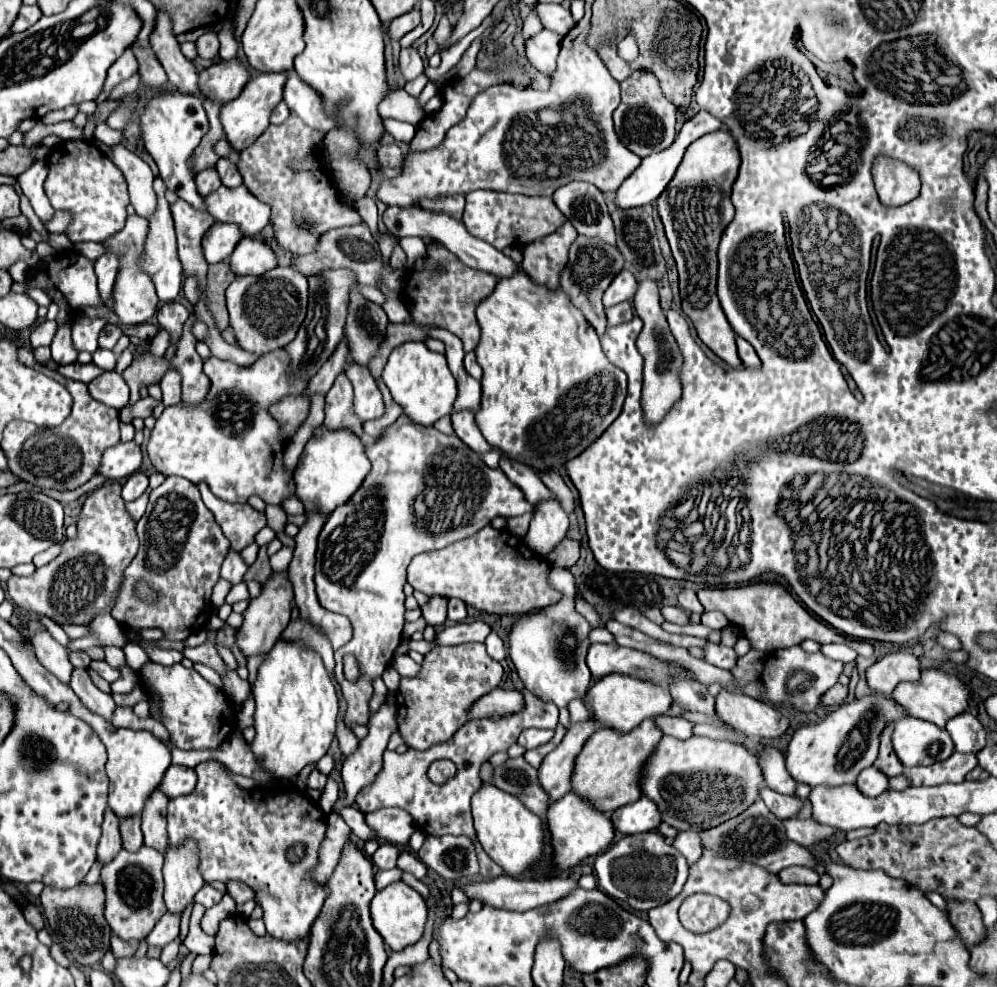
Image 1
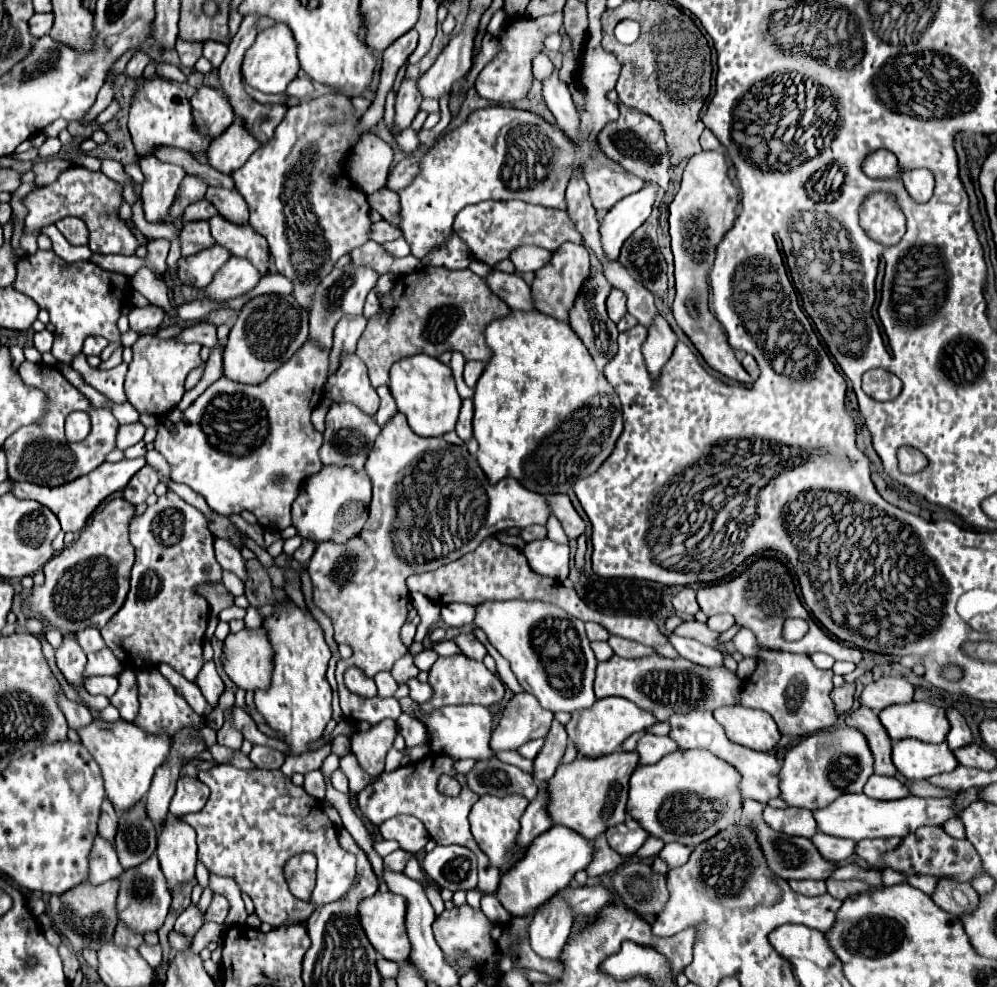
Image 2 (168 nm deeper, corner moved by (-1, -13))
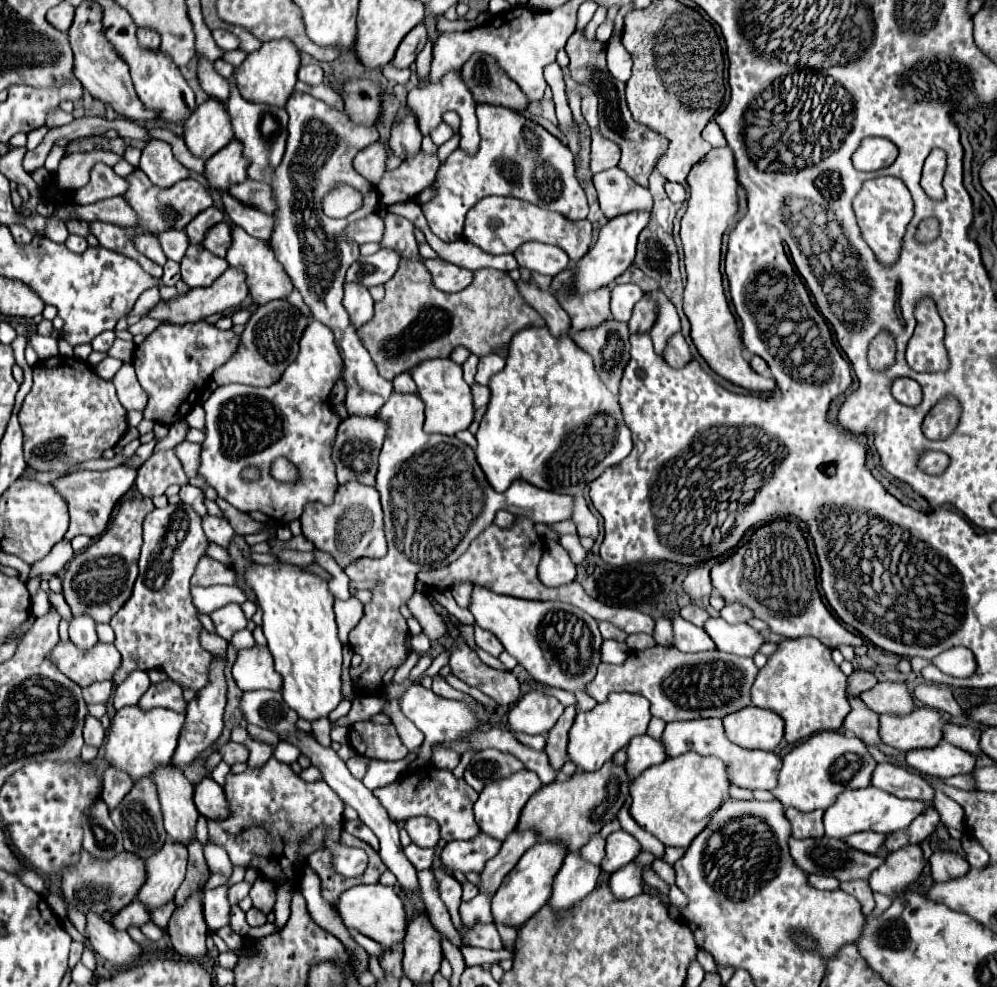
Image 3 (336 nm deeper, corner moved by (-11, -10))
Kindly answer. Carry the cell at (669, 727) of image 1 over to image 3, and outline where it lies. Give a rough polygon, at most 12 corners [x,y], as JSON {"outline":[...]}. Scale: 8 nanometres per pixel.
{"outline":[[633,737],[627,745],[631,779],[667,759],[659,739]]}

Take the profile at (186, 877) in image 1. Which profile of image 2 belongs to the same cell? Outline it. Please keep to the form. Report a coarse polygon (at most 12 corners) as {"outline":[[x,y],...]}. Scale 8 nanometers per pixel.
{"outline":[[167,816],[157,856],[171,890],[193,880],[195,830]]}

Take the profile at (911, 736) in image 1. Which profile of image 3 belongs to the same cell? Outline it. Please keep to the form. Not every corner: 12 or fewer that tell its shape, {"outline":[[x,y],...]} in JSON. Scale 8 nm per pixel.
{"outline":[[947,741],[909,751],[907,763],[927,775],[969,773],[975,757]]}

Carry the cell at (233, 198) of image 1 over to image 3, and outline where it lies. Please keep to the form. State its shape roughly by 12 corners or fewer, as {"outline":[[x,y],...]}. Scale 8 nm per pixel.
{"outline":[[231,225],[231,267],[255,303],[285,299],[289,275],[269,245]]}

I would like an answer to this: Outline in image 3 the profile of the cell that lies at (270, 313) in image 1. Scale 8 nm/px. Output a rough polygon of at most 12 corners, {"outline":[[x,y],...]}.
{"outline":[[287,299],[261,305],[217,385],[273,385],[311,317]]}

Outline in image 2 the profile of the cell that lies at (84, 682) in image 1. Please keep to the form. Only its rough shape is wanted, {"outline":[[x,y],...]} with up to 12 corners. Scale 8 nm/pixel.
{"outline":[[73,632],[57,648],[59,670],[73,684],[83,684],[87,658]]}

